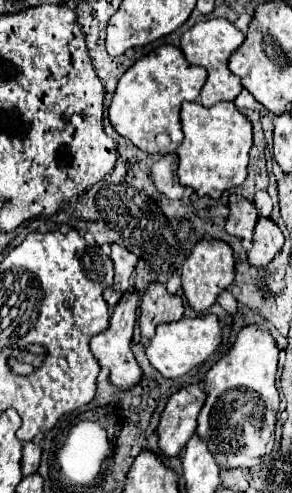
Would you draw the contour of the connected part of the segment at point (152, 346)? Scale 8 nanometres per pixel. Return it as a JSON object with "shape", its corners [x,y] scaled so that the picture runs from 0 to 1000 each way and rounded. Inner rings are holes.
{"shape":[[[723,633],[668,641],[668,645],[627,645],[613,653],[545,657],[531,682],[497,706],[497,718],[524,746],[538,746],[565,767],[613,767],[640,759],[654,746],[702,734],[716,722],[729,722],[764,690],[764,669],[750,661],[750,645]]]}

